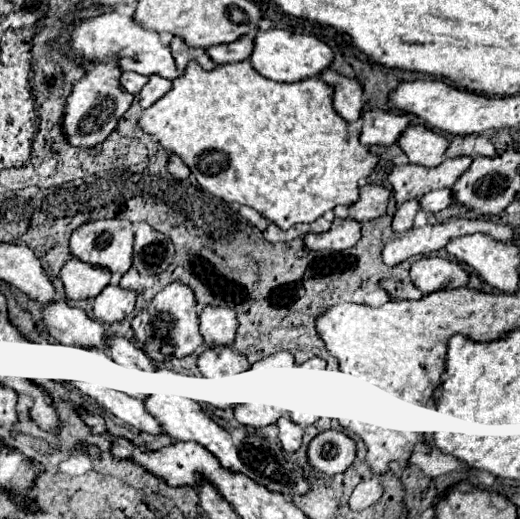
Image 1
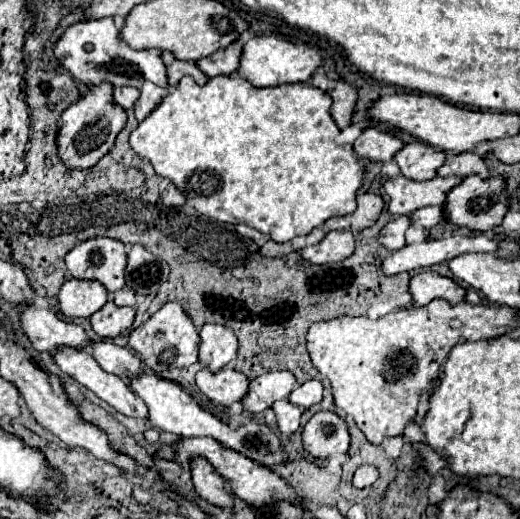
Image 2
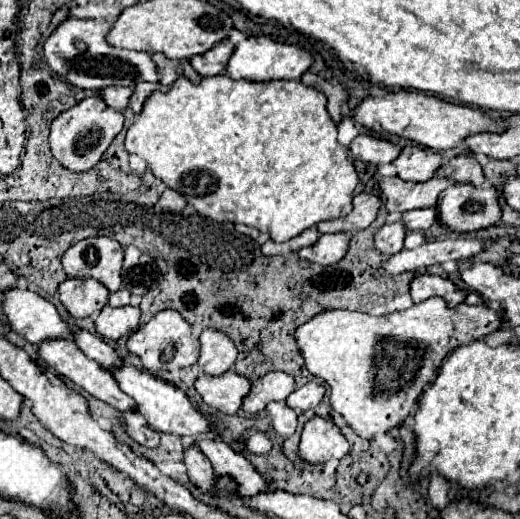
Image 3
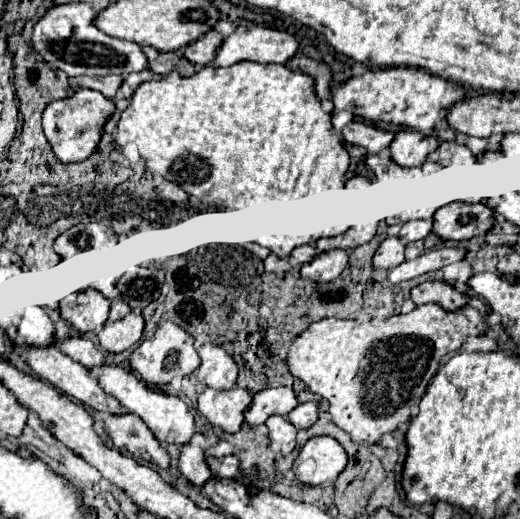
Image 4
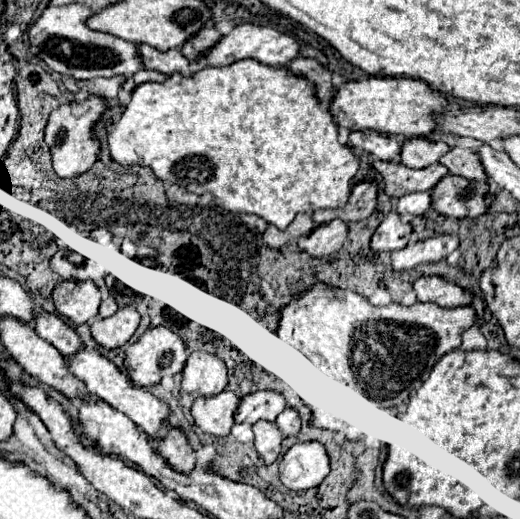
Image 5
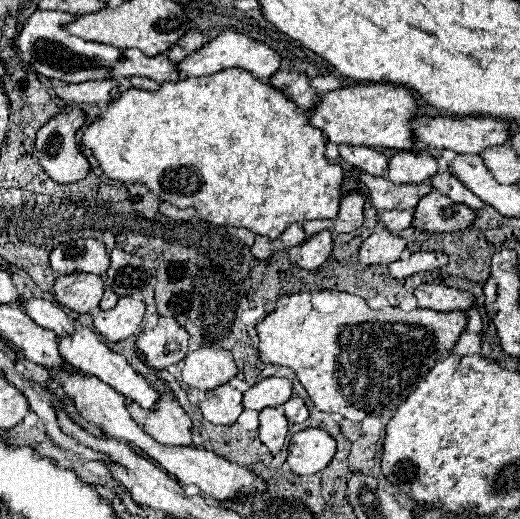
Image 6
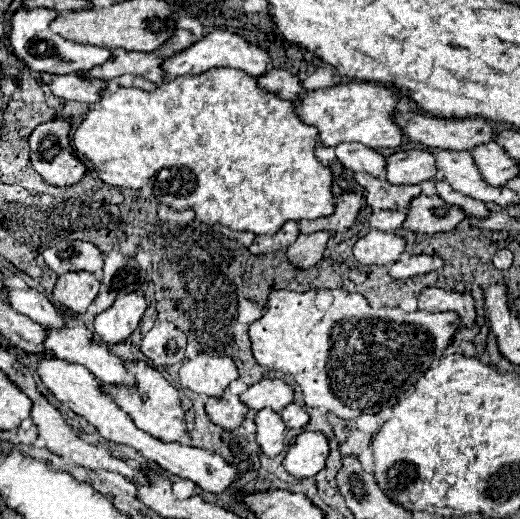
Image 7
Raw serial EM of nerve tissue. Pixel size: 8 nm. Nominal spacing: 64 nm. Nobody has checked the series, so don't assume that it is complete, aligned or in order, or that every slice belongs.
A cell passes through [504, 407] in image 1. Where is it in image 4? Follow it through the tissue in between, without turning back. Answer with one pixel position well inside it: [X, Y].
[487, 431]

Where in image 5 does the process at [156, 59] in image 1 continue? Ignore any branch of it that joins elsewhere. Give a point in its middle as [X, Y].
[61, 38]

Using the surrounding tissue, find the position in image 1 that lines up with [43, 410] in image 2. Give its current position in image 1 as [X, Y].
[42, 420]

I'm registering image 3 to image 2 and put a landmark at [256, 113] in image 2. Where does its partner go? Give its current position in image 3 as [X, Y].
[256, 113]

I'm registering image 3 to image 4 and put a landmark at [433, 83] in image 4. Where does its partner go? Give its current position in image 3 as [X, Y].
[438, 104]

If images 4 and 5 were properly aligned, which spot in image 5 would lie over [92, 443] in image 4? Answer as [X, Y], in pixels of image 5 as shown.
[80, 445]

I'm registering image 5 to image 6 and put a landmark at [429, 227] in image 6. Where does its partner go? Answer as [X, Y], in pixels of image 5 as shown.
[438, 211]

